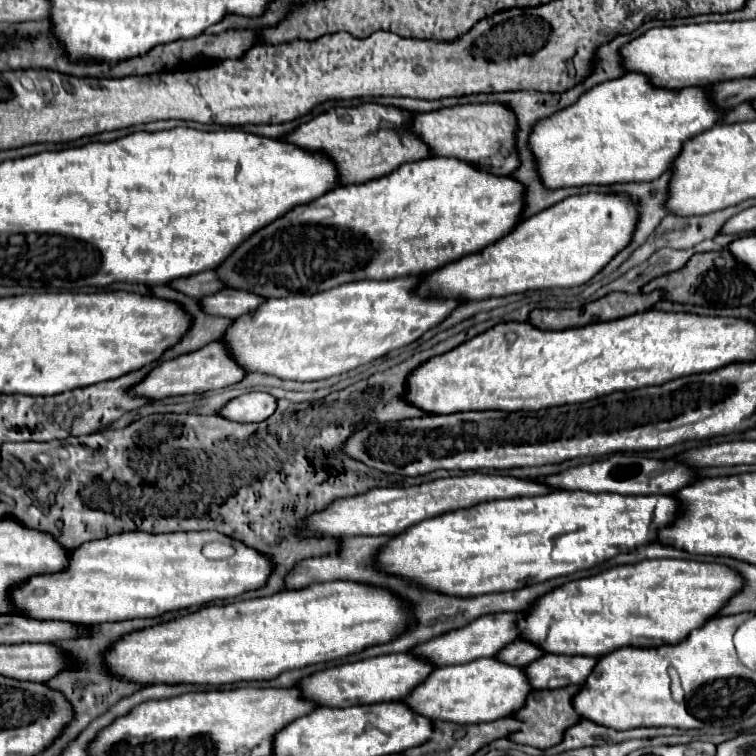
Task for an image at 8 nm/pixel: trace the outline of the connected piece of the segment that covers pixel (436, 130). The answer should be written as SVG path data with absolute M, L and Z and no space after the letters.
M460 105L434 113L418 113L410 123L410 133L420 137L434 157L454 157L468 161L492 175L510 175L518 167L514 151L514 113L502 105Z

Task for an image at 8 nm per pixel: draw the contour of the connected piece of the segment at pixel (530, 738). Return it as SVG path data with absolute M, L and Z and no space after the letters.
M568 685L568 687L562 687L562 689L544 689L544 691L532 691L528 693L522 709L514 711L512 717L516 717L518 721L526 723L530 729L528 731L516 731L516 733L510 733L508 739L514 741L514 743L522 743L522 745L532 745L532 747L538 747L538 749L546 749L546 747L552 747L556 745L560 739L562 739L562 733L580 721L578 713L574 711L574 707L570 705L570 699L574 693L578 693L580 685Z

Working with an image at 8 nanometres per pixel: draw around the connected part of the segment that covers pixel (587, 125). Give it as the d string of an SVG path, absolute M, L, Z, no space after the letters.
M626 73L626 75L618 77L618 79L612 79L612 81L606 81L606 83L600 83L600 85L596 85L596 87L592 87L592 89L586 91L574 105L570 105L570 107L566 107L566 109L560 109L558 113L554 113L554 115L550 115L550 117L546 117L546 119L536 121L532 133L528 135L528 147L530 147L532 155L534 155L536 171L538 171L540 179L542 179L544 187L548 187L548 189L582 187L582 185L642 183L642 181L654 181L654 179L658 179L662 173L666 173L666 171L670 169L670 161L674 161L674 157L678 157L678 151L682 149L682 145L684 145L690 137L694 137L694 135L702 133L702 131L710 129L712 125L716 125L716 123L722 119L722 115L724 115L724 113L710 101L708 91L702 89L702 87L686 87L686 89L680 89L680 91L656 89L656 87L652 87L652 85L648 83L648 79L646 79L644 75L640 75L640 73L632 73L632 75L630 75L630 73Z

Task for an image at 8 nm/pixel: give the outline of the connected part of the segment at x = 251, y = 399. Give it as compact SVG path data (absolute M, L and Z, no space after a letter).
M254 391L232 399L220 413L230 421L258 423L268 419L274 411L276 411L276 397L272 397L270 393Z

